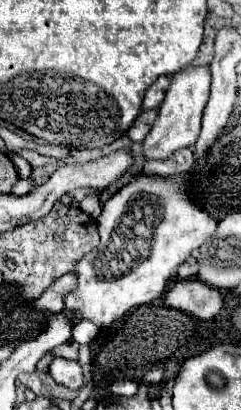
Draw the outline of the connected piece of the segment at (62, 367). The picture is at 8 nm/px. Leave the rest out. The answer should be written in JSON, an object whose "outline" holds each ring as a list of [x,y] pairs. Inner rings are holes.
{"outline":[[[55,358],[49,366],[49,372],[55,378],[55,382],[63,384],[69,390],[79,390],[83,386],[83,370],[77,360]]]}

